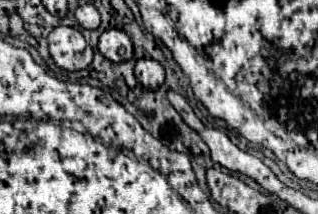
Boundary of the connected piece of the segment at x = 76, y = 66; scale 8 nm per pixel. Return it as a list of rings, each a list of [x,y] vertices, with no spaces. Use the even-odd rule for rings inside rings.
[[[57,26],[49,34],[49,52],[55,64],[67,72],[83,70],[93,60],[93,48],[83,34],[71,26]]]

